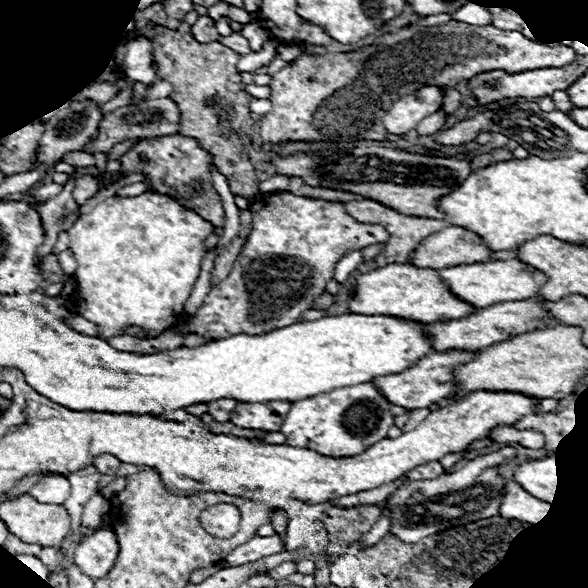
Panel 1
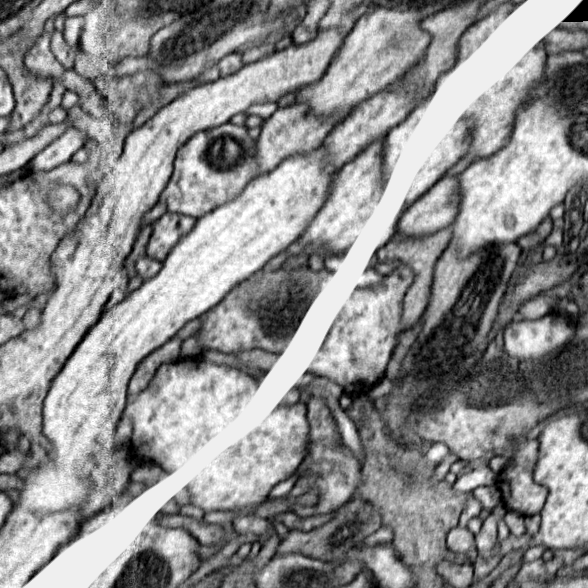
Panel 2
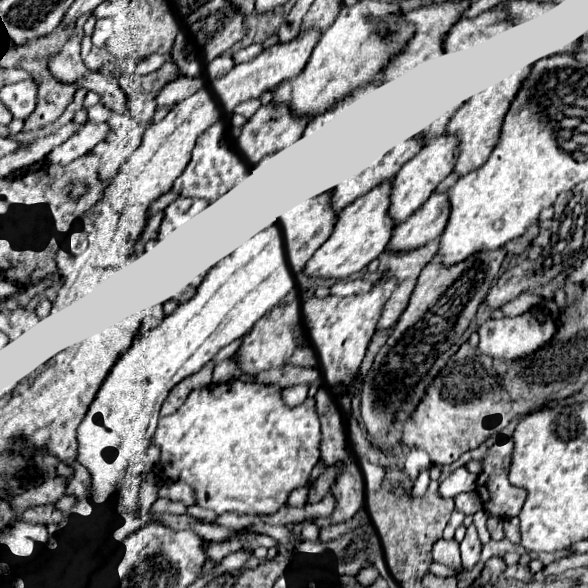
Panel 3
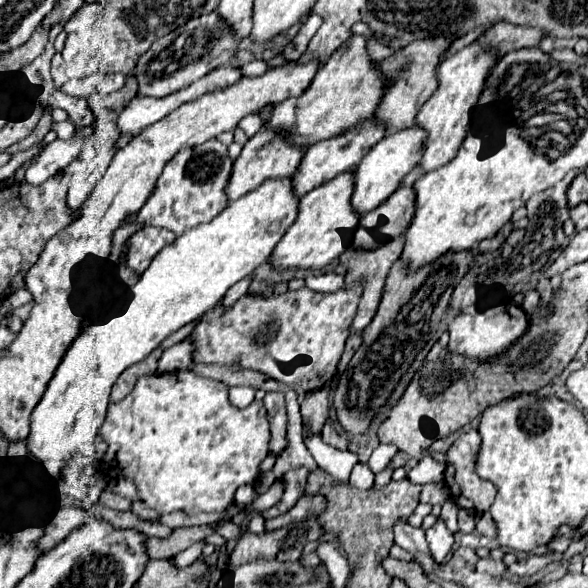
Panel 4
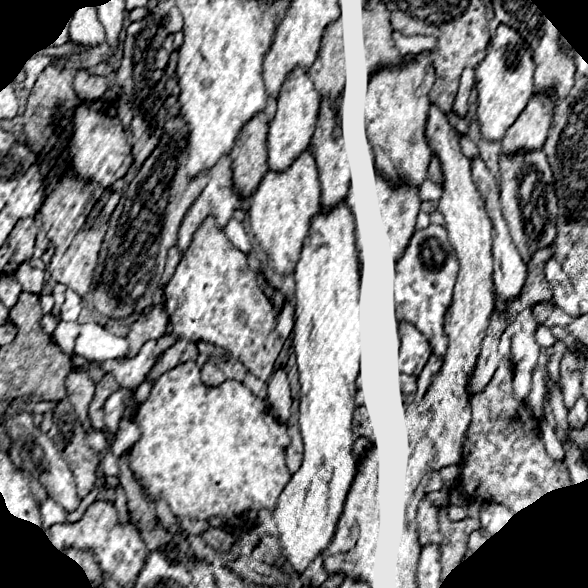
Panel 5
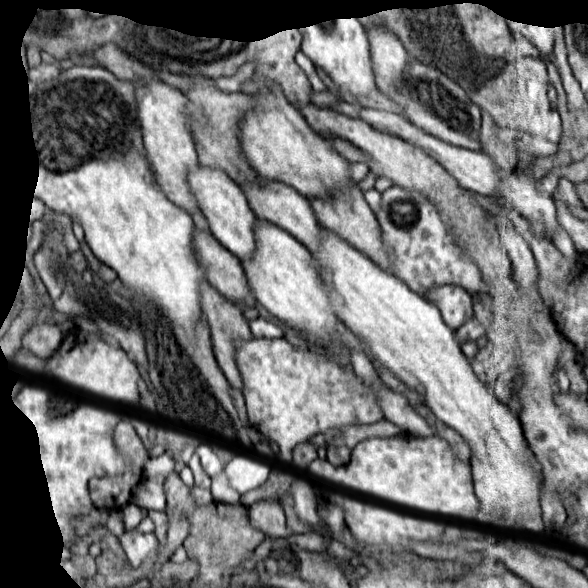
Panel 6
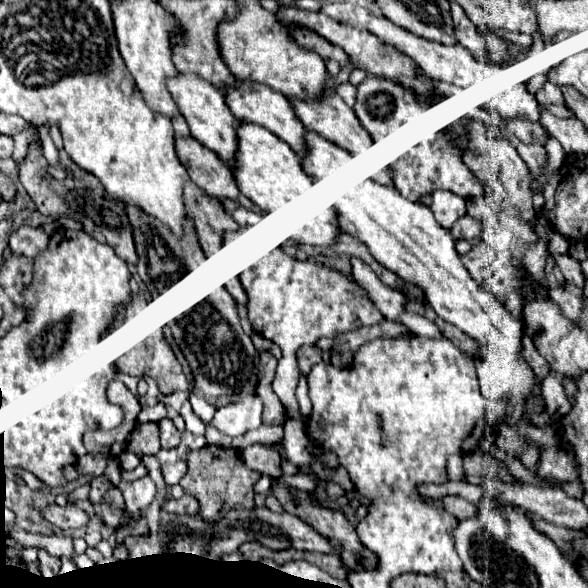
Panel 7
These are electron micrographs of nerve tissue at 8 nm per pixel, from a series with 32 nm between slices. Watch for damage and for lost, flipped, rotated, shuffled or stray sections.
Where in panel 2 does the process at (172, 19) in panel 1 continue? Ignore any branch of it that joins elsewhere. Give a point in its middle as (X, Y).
(459, 576)

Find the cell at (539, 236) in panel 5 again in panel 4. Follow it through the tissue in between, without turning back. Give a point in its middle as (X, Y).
(181, 57)

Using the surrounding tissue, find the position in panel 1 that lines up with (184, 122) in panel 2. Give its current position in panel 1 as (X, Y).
(358, 469)

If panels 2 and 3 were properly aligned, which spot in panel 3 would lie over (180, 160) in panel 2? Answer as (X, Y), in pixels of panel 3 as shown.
(199, 147)

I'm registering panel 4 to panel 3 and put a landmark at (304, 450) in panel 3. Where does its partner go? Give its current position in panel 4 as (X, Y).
(251, 449)

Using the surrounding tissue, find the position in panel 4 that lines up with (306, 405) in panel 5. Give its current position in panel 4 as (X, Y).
(151, 340)

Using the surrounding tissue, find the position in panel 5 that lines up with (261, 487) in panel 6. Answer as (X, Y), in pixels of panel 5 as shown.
(93, 362)

